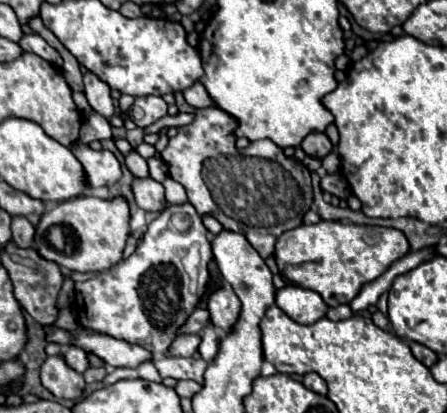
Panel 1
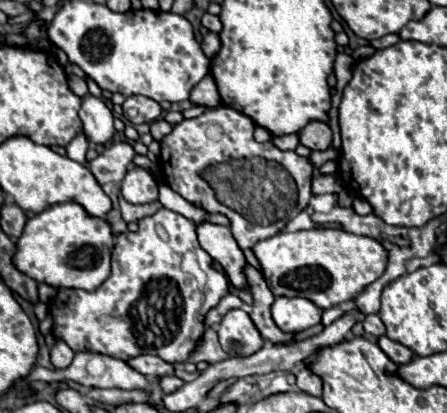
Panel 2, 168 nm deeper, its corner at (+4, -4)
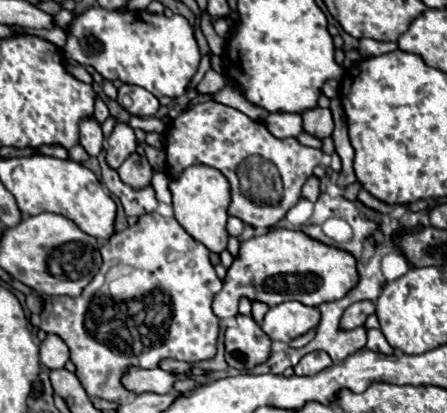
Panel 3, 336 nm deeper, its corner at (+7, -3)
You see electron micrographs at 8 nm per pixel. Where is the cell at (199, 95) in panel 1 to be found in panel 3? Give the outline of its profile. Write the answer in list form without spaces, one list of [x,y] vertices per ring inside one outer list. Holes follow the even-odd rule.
[[[210,69],[210,71],[204,75],[204,79],[196,85],[196,91],[198,91],[198,93],[214,95],[214,93],[218,93],[218,91],[220,91],[220,89],[224,89],[224,87],[226,87],[224,77],[222,77],[218,71]]]

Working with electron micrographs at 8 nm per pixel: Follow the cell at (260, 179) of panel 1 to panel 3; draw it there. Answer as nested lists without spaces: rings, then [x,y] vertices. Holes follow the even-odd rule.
[[[214,101],[198,103],[178,115],[164,139],[166,169],[172,179],[180,179],[184,169],[192,165],[214,167],[224,177],[226,173],[236,171],[238,185],[230,189],[232,199],[228,215],[242,219],[254,229],[272,227],[288,213],[288,209],[302,197],[300,191],[304,181],[322,159],[320,149],[304,147],[296,139],[276,139],[262,123]]]

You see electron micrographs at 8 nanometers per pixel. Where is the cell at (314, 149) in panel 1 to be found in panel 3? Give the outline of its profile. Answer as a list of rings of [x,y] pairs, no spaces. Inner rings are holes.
[[[316,107],[312,111],[306,111],[302,115],[302,121],[304,121],[304,131],[308,135],[314,135],[318,139],[326,139],[332,135],[332,129],[334,129],[334,123],[332,123],[332,115],[330,115],[330,109],[322,109],[322,107]]]

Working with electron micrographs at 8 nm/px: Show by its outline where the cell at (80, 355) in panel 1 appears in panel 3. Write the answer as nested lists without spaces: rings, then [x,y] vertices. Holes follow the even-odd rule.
[[[48,335],[40,345],[40,359],[48,369],[64,369],[68,357],[68,347],[58,335]]]

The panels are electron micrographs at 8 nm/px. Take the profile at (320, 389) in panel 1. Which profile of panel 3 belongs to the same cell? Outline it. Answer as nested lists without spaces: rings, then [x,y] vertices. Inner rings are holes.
[[[314,351],[314,353],[310,353],[310,355],[304,355],[304,357],[300,359],[300,363],[294,367],[294,371],[296,371],[296,375],[300,375],[300,377],[310,377],[310,375],[316,375],[316,373],[328,369],[330,365],[332,365],[332,359],[328,357],[328,353],[324,353],[324,351]]]

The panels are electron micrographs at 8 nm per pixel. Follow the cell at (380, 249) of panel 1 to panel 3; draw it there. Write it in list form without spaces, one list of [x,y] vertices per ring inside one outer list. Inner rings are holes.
[[[276,229],[240,243],[240,257],[234,259],[232,267],[228,269],[224,287],[214,297],[212,311],[218,319],[234,317],[238,313],[240,297],[262,301],[270,307],[284,301],[300,301],[304,305],[318,307],[322,303],[342,299],[358,285],[358,281],[360,275],[352,253],[330,247],[302,231]]]

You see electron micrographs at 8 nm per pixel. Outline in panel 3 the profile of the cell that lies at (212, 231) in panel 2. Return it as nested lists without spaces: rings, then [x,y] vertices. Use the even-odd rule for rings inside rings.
[[[194,165],[182,173],[180,179],[170,181],[172,191],[172,203],[174,203],[174,217],[178,223],[196,239],[200,241],[208,251],[222,253],[228,245],[228,233],[226,233],[226,207],[230,199],[230,187],[224,175],[212,167]]]

